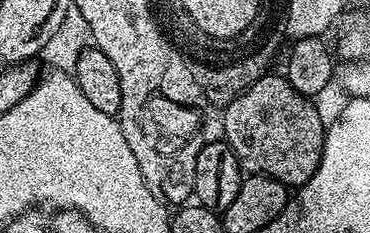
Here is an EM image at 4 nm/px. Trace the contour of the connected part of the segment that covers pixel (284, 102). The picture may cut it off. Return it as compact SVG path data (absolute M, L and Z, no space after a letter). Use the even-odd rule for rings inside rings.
M264 76L221 110L223 133L221 136L226 144L232 147L238 164L247 174L271 177L287 187L300 187L308 183L308 179L312 179L316 167L320 167L320 155L324 151L327 122L322 121L314 104L311 98L305 97L303 93L297 93L286 82L285 76Z

